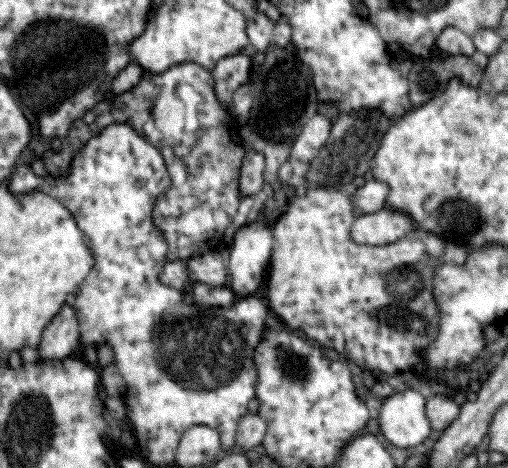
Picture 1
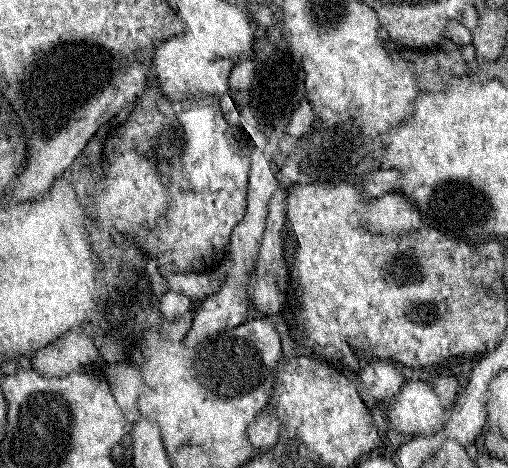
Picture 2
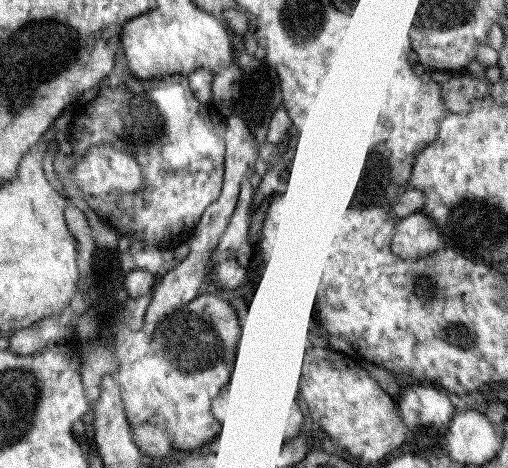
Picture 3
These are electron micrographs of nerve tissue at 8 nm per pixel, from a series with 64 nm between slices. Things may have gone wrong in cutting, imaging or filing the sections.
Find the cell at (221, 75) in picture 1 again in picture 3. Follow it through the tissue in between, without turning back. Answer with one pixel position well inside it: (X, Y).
(200, 84)

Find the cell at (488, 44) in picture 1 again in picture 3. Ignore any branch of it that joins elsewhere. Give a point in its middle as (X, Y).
(494, 34)

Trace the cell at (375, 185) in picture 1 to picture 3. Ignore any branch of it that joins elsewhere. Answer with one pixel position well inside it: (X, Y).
(412, 201)

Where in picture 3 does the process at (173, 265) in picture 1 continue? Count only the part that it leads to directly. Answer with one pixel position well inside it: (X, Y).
(136, 285)

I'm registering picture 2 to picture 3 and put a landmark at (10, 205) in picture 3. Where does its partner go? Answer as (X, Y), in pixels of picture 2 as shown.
(38, 226)

